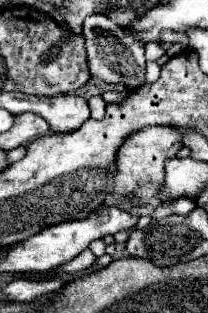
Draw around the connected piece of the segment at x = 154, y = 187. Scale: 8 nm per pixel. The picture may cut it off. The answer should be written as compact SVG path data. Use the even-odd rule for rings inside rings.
M152 126L152 128L144 128L144 130L136 132L136 136L130 136L120 148L114 190L105 197L103 205L106 208L118 206L119 209L134 216L142 217L150 216L158 206L174 204L172 198L160 198L160 192L164 188L164 164L166 164L166 160L174 158L180 148L184 148L182 132L178 128L170 128L170 126ZM130 194L138 196L142 200L142 204L132 204L132 200L126 198Z

